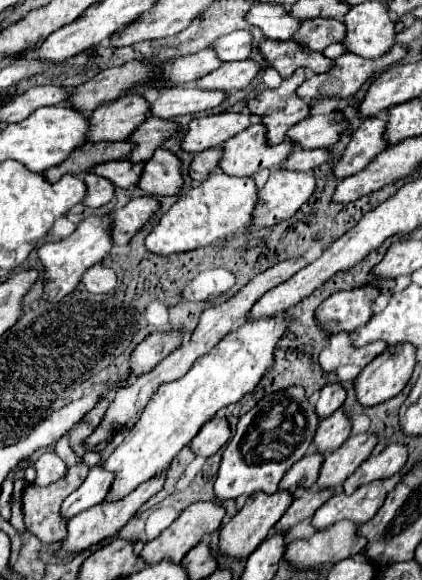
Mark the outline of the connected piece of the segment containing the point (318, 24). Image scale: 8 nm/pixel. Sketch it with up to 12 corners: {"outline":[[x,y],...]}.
{"outline":[[334,18],[306,20],[292,36],[316,52],[344,38]]}

